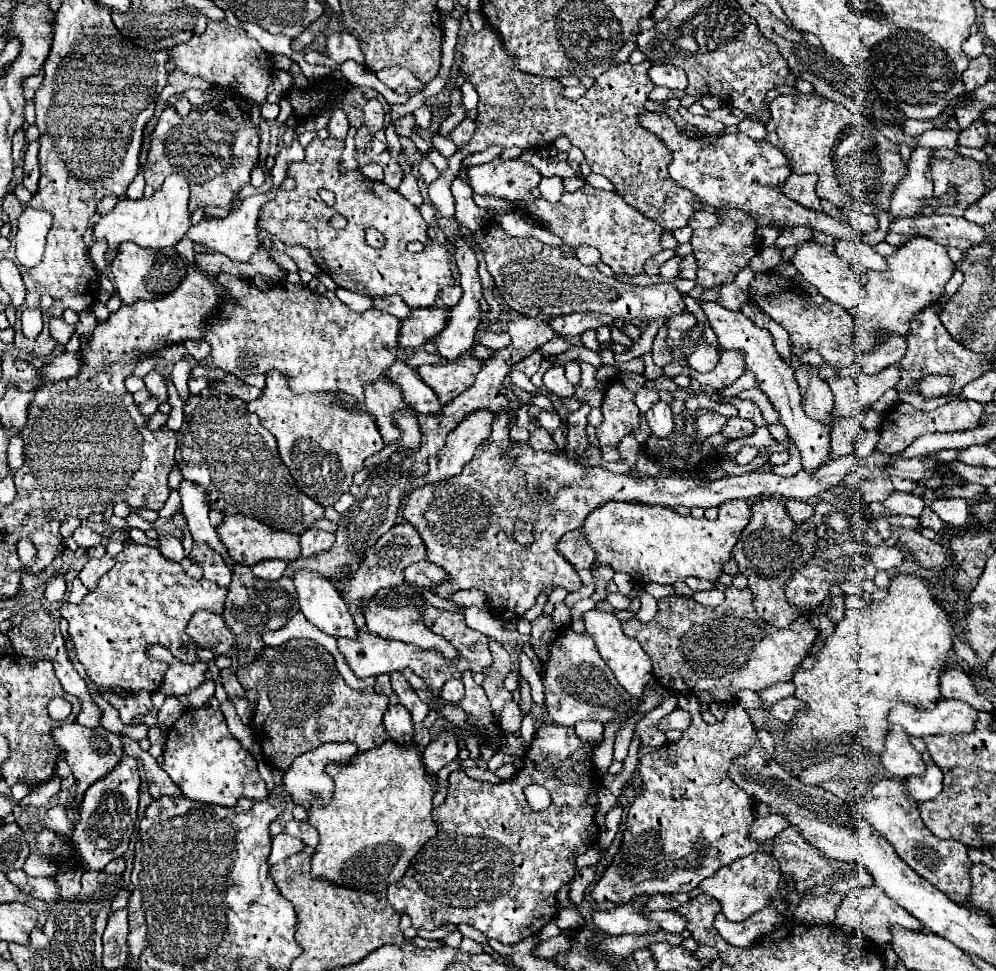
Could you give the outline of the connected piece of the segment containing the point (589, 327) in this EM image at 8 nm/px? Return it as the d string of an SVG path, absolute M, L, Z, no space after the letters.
M568 313L562 317L554 317L550 321L550 325L554 327L554 331L558 331L560 335L582 335L586 331L596 331L602 325L612 325L614 319L606 317L602 313Z

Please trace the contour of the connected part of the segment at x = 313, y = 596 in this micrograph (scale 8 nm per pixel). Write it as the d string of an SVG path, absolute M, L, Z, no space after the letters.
M296 569L292 575L292 583L298 593L300 611L312 625L328 635L352 639L356 637L358 629L354 625L354 619L344 599L330 581L318 577L318 573L314 573L312 569Z

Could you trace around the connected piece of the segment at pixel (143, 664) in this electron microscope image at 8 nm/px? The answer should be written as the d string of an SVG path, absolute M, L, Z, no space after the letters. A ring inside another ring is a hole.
M126 541L116 557L116 565L98 579L96 589L78 605L64 601L60 605L60 615L70 625L68 633L78 661L98 687L120 687L126 693L146 689L152 693L160 687L168 663L146 659L146 645L160 643L166 645L178 661L198 661L198 645L186 635L186 625L192 613L200 609L222 613L224 599L226 587L218 587L206 579L190 579L180 563L166 561L156 547ZM182 643L190 649L184 657L180 653Z

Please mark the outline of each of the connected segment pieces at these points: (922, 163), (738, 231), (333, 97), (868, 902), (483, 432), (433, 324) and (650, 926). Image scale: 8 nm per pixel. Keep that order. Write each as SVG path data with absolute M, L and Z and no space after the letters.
M918 147L912 151L908 163L908 175L894 189L890 199L890 213L894 217L916 217L922 209L918 199L932 197L932 177L930 177L930 157L934 157L932 147Z
M720 209L720 225L714 229L696 229L692 235L692 253L698 259L698 275L696 281L698 285L710 289L720 283L732 283L736 273L748 265L748 261L756 255L756 245L754 245L754 231L756 223L754 219L736 209Z
M332 75L322 77L320 81L310 81L308 87L296 87L296 85L292 85L292 87L284 93L284 97L290 101L292 111L294 111L294 117L296 117L298 121L306 121L308 117L314 117L314 115L316 115L316 109L318 109L320 115L324 115L324 113L328 113L328 111L334 111L334 109L342 109L342 111L346 113L348 121L350 121L350 127L360 127L360 123L358 123L358 119L360 119L358 113L362 113L362 107L364 107L364 103L366 103L370 97L378 99L378 101L384 105L386 117L390 119L390 105L386 103L386 99L384 99L378 91L368 89L368 87L356 87L356 85L348 83L348 81L338 81L338 79L332 77Z
M876 885L850 891L844 897L844 901L840 903L840 907L836 909L836 919L834 919L834 925L840 927L844 933L868 937L878 945L890 943L890 939L892 939L890 925L894 925L894 923L904 929L912 929L912 931L920 931L920 927L922 927L918 921L914 921L914 917L910 917L910 913L906 913L906 909L902 909L896 901L890 901L890 897L886 897L886 893L882 893L882 889L878 889Z
M478 409L462 419L460 425L456 425L456 429L448 433L444 449L430 459L428 473L424 477L418 477L414 485L420 487L458 475L462 467L474 457L478 445L484 445L490 439L492 421L494 415L486 409Z
M428 307L428 309L414 309L412 319L402 321L402 329L398 335L398 343L404 349L418 349L432 341L448 321L448 309Z
M620 905L612 909L610 913L594 913L592 923L596 931L602 931L606 935L626 935L626 933L654 933L654 929L660 929L656 923L650 923L640 913L640 905Z

